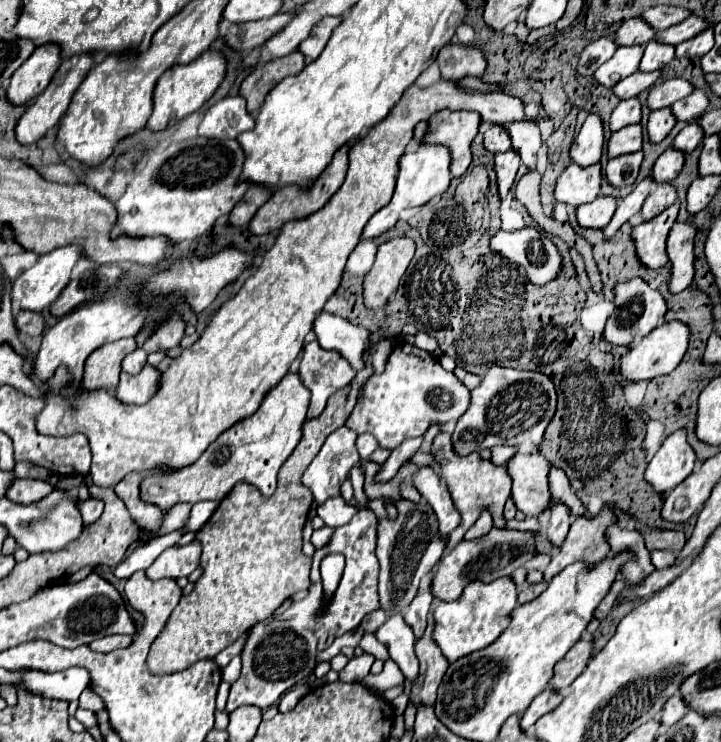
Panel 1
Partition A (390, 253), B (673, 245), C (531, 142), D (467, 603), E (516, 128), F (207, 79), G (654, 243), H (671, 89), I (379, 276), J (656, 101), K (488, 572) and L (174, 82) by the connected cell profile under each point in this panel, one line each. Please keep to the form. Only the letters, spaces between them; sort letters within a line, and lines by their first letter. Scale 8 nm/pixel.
A I
B
C E
D
F L
G
H J
K

